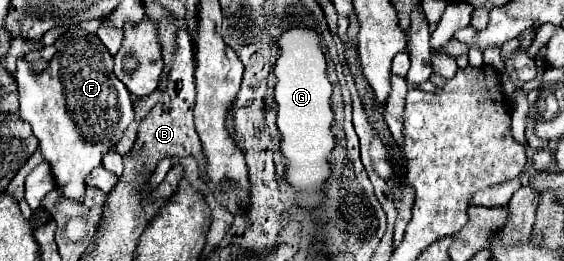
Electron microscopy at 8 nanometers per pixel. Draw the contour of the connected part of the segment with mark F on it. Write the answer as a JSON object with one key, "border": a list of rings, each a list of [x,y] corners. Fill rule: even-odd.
{"border":[[[74,28],[68,34],[62,34],[56,42],[56,54],[48,62],[48,68],[44,72],[34,72],[34,66],[18,58],[18,68],[16,68],[16,82],[20,90],[20,116],[30,122],[34,136],[40,142],[40,150],[44,154],[44,160],[52,166],[58,190],[62,196],[70,200],[82,200],[84,196],[84,178],[102,164],[104,152],[114,148],[118,140],[124,136],[124,130],[128,124],[134,120],[134,110],[132,110],[132,100],[128,88],[114,76],[112,66],[114,58],[110,52],[106,52],[106,46],[98,40],[98,36]]]}

